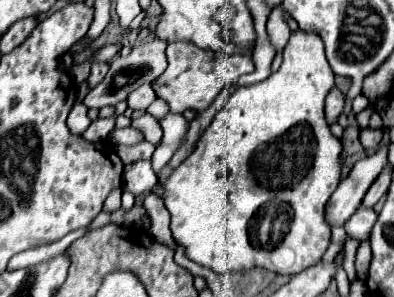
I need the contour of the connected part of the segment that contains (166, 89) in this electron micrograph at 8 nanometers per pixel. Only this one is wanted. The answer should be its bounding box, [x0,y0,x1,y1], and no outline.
[156,43,252,113]

